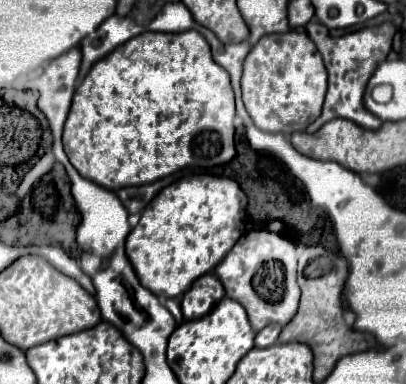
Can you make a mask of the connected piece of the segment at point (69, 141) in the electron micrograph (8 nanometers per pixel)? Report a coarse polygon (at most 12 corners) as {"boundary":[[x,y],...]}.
{"boundary":[[198,31],[142,33],[78,85],[64,151],[110,191],[236,155]]}

